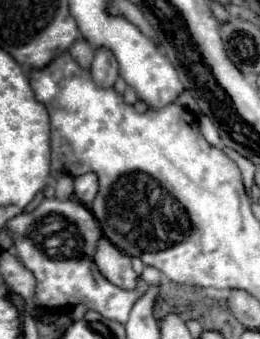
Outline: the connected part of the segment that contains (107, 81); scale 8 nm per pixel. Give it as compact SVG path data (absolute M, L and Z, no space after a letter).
M107 50L95 52L95 60L91 64L91 76L99 88L113 88L117 80L117 62L111 52Z

